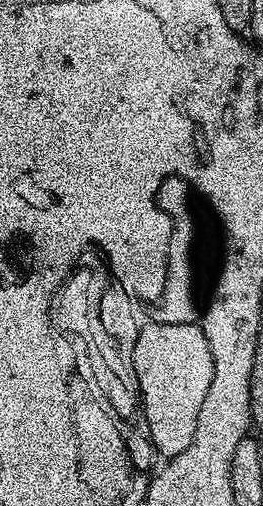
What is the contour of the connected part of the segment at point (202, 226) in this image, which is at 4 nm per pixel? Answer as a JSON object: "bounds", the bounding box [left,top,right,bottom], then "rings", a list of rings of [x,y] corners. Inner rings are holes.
{"bounds":[91,170,227,486],"rings":[[[179,170],[156,174],[147,198],[147,202],[151,202],[151,206],[155,206],[155,210],[159,210],[159,214],[167,218],[167,262],[171,262],[171,250],[175,250],[175,234],[179,234],[179,226],[175,226],[175,218],[171,218],[171,210],[167,210],[167,206],[163,206],[163,198],[159,198],[167,182],[183,182],[183,186],[187,186],[187,198],[191,198],[191,214],[195,214],[195,226],[191,226],[191,290],[195,290],[195,307],[197,307],[195,318],[187,318],[187,322],[167,322],[167,318],[159,318],[159,314],[163,314],[163,298],[167,298],[167,286],[159,290],[159,302],[155,302],[155,298],[143,298],[143,294],[139,294],[139,290],[135,290],[135,286],[131,286],[127,278],[119,278],[119,270],[115,270],[115,262],[111,262],[111,254],[107,254],[107,250],[103,250],[103,246],[99,246],[95,238],[91,238],[91,250],[95,250],[95,258],[99,258],[103,270],[107,270],[107,278],[111,278],[111,282],[115,282],[119,290],[125,291],[123,298],[127,298],[127,306],[133,308],[131,322],[135,322],[135,342],[131,342],[131,362],[127,362],[127,366],[131,366],[131,382],[135,382],[135,410],[139,410],[139,418],[143,418],[143,430],[147,430],[147,450],[151,450],[151,458],[147,458],[147,471],[143,474],[143,478],[147,478],[147,486],[159,482],[159,478],[163,478],[163,474],[167,474],[167,470],[171,470],[171,466],[175,466],[175,462],[179,462],[179,458],[183,458],[183,454],[187,454],[187,450],[195,446],[195,438],[201,433],[203,406],[207,406],[207,394],[211,394],[211,386],[215,386],[217,373],[215,346],[211,346],[211,330],[207,330],[206,304],[212,292],[209,278],[207,282],[207,273],[212,269],[213,282],[223,282],[223,270],[227,270],[227,245],[223,243],[222,231],[216,228],[214,217],[208,216],[209,196],[203,190],[199,190],[199,186],[195,186],[195,182],[187,178],[187,174],[179,174]],[[147,326],[191,326],[191,330],[199,330],[199,334],[203,334],[203,342],[207,342],[207,354],[211,354],[211,382],[207,382],[207,394],[203,394],[203,402],[199,402],[199,414],[195,414],[195,430],[191,430],[191,442],[187,442],[183,450],[175,450],[175,454],[163,454],[163,450],[159,450],[159,442],[155,442],[155,434],[151,434],[151,418],[147,418],[147,398],[143,398],[143,382],[139,382],[139,366],[135,366],[135,350],[139,350],[139,338],[143,338],[143,330],[147,330]]]}

